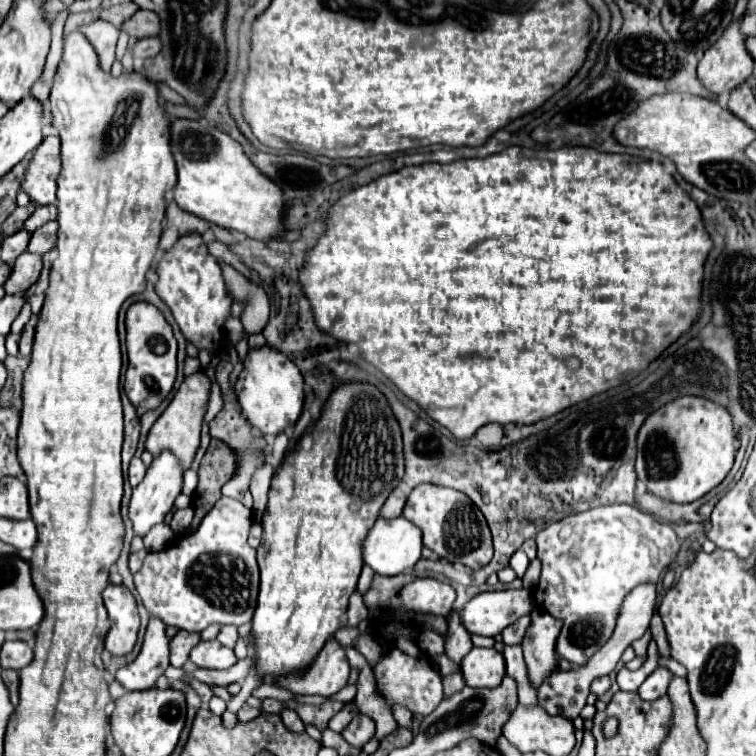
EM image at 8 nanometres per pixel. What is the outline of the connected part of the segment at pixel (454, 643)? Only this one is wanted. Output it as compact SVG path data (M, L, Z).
M453 612L449 616L449 630L447 630L447 642L445 642L445 654L449 658L453 658L455 662L461 662L463 656L473 648L473 642L471 642L471 634L467 632L467 628L463 626L461 622L461 614L459 612Z

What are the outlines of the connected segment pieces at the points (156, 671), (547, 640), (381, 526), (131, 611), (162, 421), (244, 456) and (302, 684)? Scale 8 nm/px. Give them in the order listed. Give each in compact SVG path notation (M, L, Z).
M151 616L147 632L145 632L145 640L143 640L143 648L139 652L139 656L123 666L117 672L117 680L127 688L127 690L149 690L155 686L155 682L159 680L159 676L165 672L165 668L169 666L169 638L165 634L165 622L157 620L157 616Z
M535 608L531 616L533 620L523 640L523 654L525 654L529 682L537 690L539 684L551 672L557 670L559 658L555 652L555 644L557 644L557 636L561 632L563 622L559 618L553 618L543 608Z
M399 516L393 520L385 520L379 518L375 522L375 526L369 530L369 536L365 540L365 552L363 552L363 560L365 564L369 564L377 574L383 576L395 576L395 574L403 574L403 572L411 572L415 562L421 558L421 530L409 522L407 518Z
M109 584L103 590L103 602L109 612L111 630L105 638L105 648L113 656L125 656L133 650L139 632L139 612L133 594L123 584Z
M199 370L199 372L191 374L191 376L185 376L185 380L179 386L179 390L175 392L173 400L169 402L165 412L157 418L157 422L149 430L145 448L153 456L157 456L161 450L169 448L181 460L183 468L189 468L191 462L193 462L193 456L195 456L195 452L199 448L199 432L201 432L203 416L205 416L207 404L209 404L209 392L211 392L211 380L209 380L209 376L205 372Z
M221 360L217 370L215 370L215 380L221 388L221 396L223 396L223 408L219 410L219 414L209 422L209 428L211 428L211 436L217 438L217 440L223 440L225 444L229 444L229 448L233 450L233 454L237 456L237 470L233 474L233 478L223 486L223 496L229 496L229 498L235 498L239 502L243 502L247 508L253 506L253 498L251 498L251 492L249 492L249 482L253 478L253 472L257 466L261 466L263 460L267 460L267 452L265 452L265 446L267 446L267 440L265 436L255 436L253 434L253 428L251 424L247 422L247 418L243 416L239 404L237 404L237 396L233 392L233 386L231 386L231 380L229 380L229 374L233 370L233 364L229 360Z
M327 640L317 658L309 664L301 674L287 674L281 680L273 680L279 688L291 690L295 694L317 694L317 696L333 696L341 688L345 688L349 678L349 662L343 646L335 644L335 640Z

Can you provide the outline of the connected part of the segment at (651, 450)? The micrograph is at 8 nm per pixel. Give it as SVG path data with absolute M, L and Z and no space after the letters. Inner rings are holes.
M681 396L653 412L641 426L641 432L637 436L637 476L647 484L647 490L651 494L663 500L677 504L699 500L709 490L719 486L731 470L735 458L735 436L737 434L733 428L733 420L729 412L725 412L725 408L713 404L711 400L701 400L697 396Z

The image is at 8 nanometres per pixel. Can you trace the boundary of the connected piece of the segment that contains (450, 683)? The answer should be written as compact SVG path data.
M455 672L455 674L445 676L443 678L443 686L445 686L445 696L451 696L451 692L459 692L465 686L461 672Z

